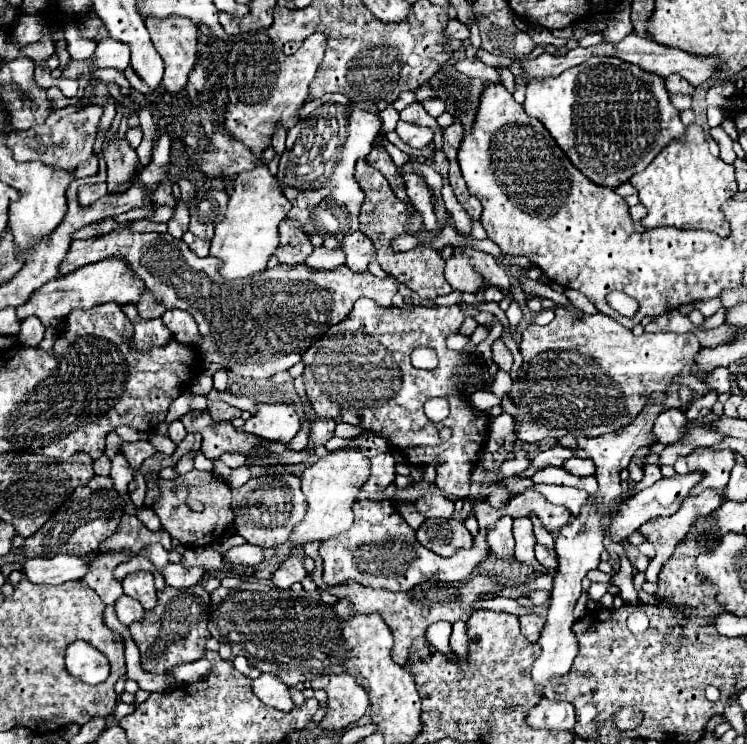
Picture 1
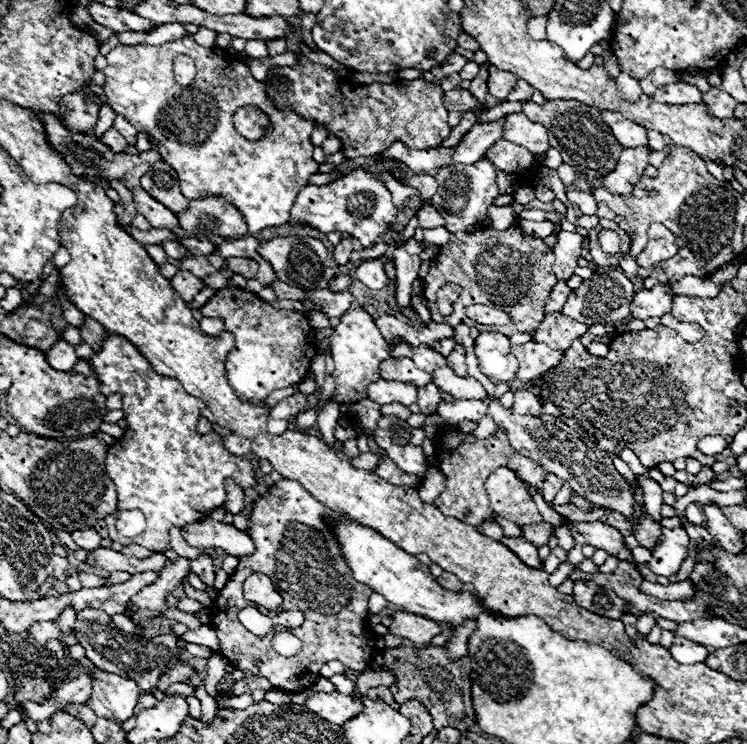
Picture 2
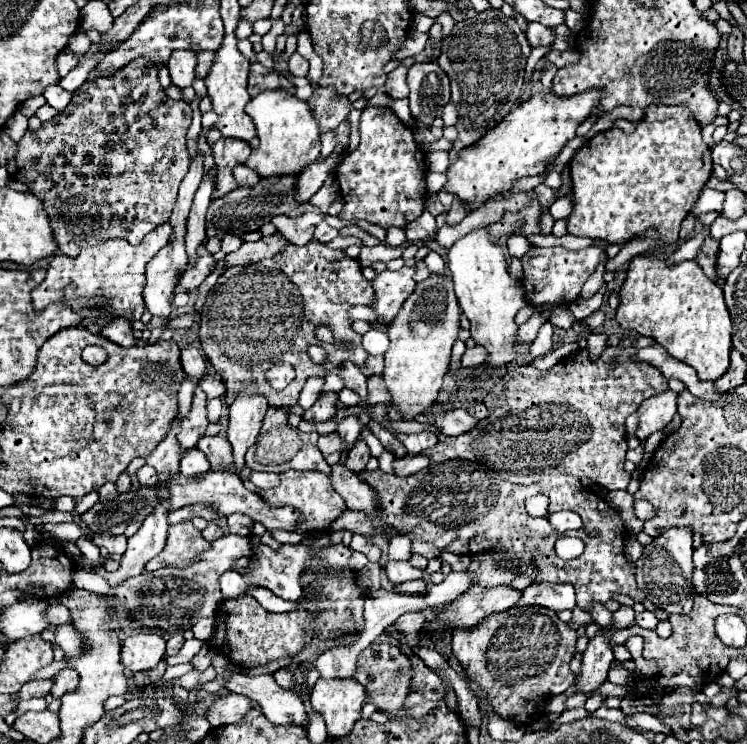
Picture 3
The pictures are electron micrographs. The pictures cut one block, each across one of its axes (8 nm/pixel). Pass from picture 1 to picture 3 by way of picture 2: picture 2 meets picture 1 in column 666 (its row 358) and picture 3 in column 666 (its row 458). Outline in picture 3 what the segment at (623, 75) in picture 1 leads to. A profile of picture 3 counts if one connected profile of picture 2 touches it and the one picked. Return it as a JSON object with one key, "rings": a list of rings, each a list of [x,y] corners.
{"rings":[[[652,104],[645,109],[634,132],[626,134],[620,128],[600,132],[570,160],[574,212],[568,218],[568,234],[588,236],[608,244],[626,244],[632,238],[644,236],[648,228],[654,228],[660,236],[660,246],[670,246],[678,240],[680,224],[690,214],[710,174],[710,148],[700,136],[700,124],[694,120],[694,114],[686,106]]]}

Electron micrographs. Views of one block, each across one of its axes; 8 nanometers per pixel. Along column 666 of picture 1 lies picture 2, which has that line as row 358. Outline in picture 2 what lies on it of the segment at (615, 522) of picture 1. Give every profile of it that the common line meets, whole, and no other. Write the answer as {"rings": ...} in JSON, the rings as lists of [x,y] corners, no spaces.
{"rings":[[[482,332],[474,342],[474,350],[482,374],[486,374],[490,380],[510,382],[516,378],[518,360],[510,352],[508,336],[500,332]]]}

